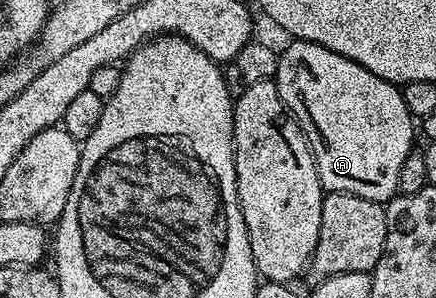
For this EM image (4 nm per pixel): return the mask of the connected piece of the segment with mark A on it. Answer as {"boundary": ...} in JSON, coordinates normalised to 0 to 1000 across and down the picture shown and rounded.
{"boundary":[[[688,134],[661,148],[665,154],[654,171],[647,164],[638,178],[631,272],[656,369],[679,396],[709,477],[739,628],[755,644],[833,658],[853,678],[890,678],[913,648],[915,564],[952,497],[952,399],[943,376],[933,376],[917,299],[860,255],[860,242],[842,242],[833,215],[814,215],[814,201],[778,188],[778,174],[759,174],[759,161],[741,161],[741,148]]]}

